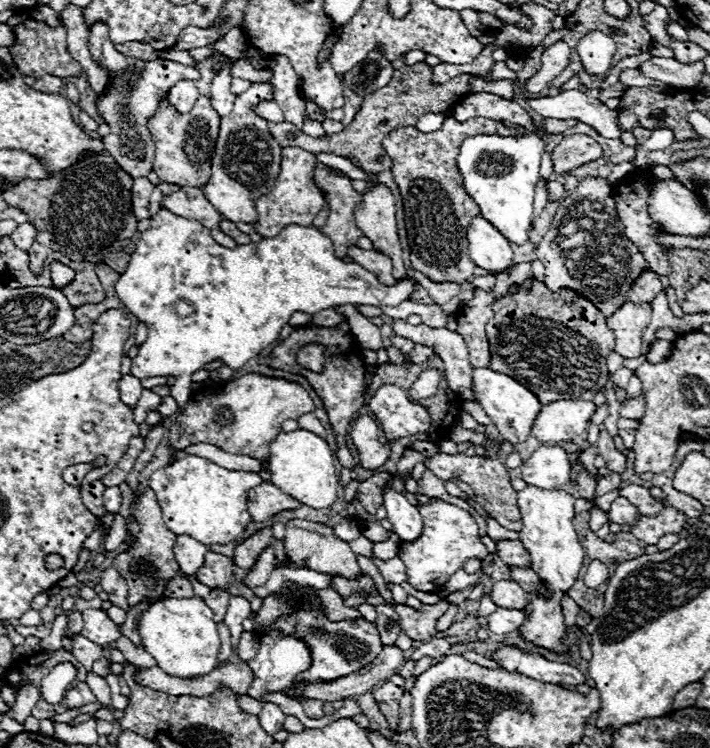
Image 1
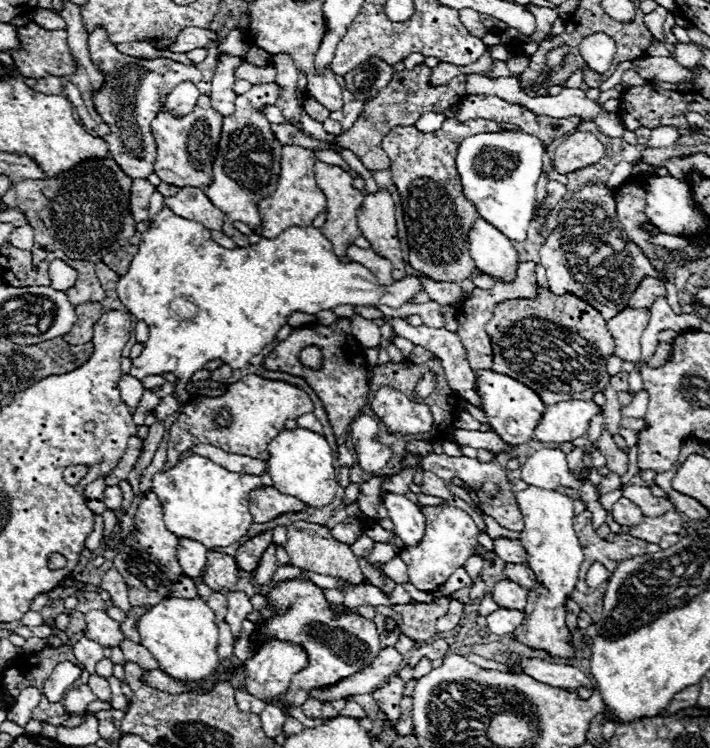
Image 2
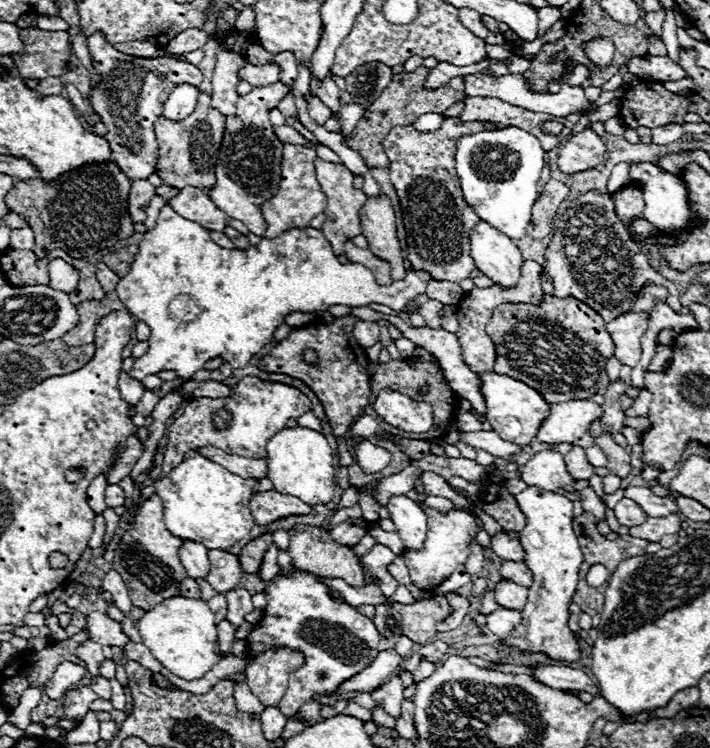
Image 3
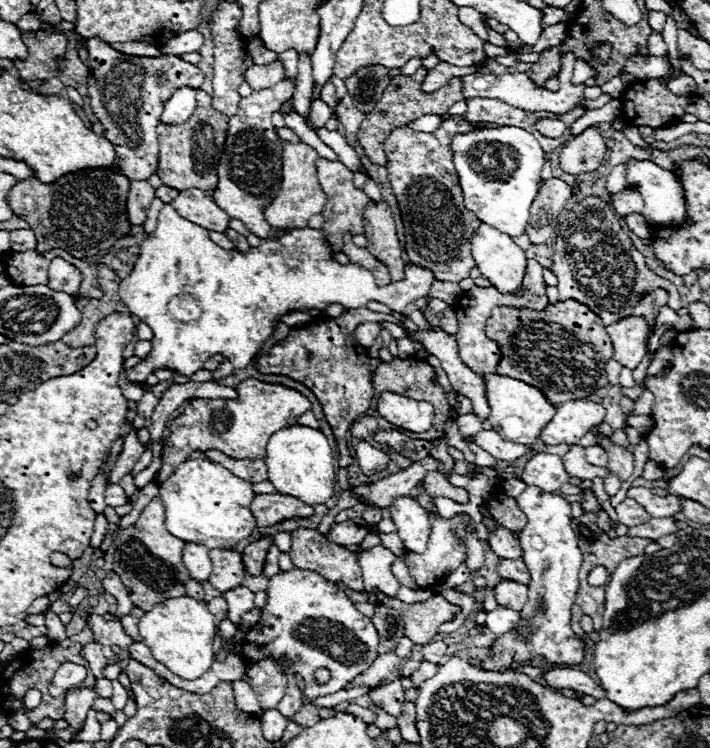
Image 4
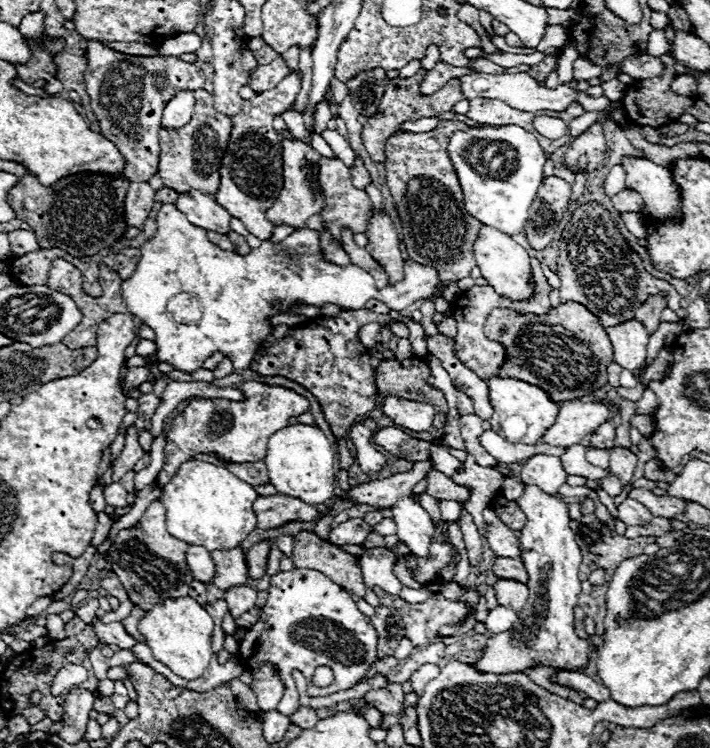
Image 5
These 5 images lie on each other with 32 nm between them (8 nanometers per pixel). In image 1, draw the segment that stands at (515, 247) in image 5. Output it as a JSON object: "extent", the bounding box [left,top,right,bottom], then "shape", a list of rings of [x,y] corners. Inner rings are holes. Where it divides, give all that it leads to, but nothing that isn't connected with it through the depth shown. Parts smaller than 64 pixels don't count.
{"extent":[468,214,514,276],"shape":[[[480,214],[468,228],[468,254],[476,266],[494,276],[514,266],[512,244]]]}

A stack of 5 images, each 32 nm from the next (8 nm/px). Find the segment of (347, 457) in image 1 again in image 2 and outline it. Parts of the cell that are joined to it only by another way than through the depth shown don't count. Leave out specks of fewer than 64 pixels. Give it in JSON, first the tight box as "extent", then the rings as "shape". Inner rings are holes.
{"extent":[264,318,370,466],"shape":[[[340,318],[332,326],[308,324],[304,328],[294,328],[292,334],[286,340],[282,340],[264,358],[264,368],[274,370],[274,372],[286,372],[292,376],[300,376],[308,382],[308,386],[322,400],[328,422],[334,430],[334,436],[338,438],[338,462],[340,462],[340,466],[352,466],[354,458],[348,452],[344,438],[350,432],[352,420],[356,420],[360,410],[368,404],[370,388],[368,388],[368,362],[364,356],[364,348],[352,336],[350,318]],[[310,344],[316,344],[316,348],[322,348],[322,368],[320,370],[312,370],[312,368],[300,364],[300,352],[302,352],[302,348],[306,348]]]}

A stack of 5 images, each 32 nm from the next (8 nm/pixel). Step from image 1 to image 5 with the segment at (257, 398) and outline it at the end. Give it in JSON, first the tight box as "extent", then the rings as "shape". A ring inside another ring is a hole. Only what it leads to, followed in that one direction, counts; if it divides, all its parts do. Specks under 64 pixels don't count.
{"extent":[158,382,310,488],"shape":[[[246,382],[246,384],[240,386],[240,390],[246,394],[246,400],[242,400],[242,402],[230,402],[230,400],[224,400],[224,398],[198,398],[198,400],[192,400],[176,418],[172,418],[172,422],[168,424],[168,430],[166,430],[166,440],[168,440],[166,448],[164,448],[166,462],[164,462],[164,468],[158,474],[158,486],[160,488],[162,488],[162,484],[170,482],[170,476],[174,476],[174,472],[178,472],[178,468],[186,460],[192,460],[196,454],[216,454],[218,458],[222,458],[226,462],[238,462],[238,464],[264,460],[268,438],[274,432],[278,432],[280,428],[288,426],[286,420],[290,416],[300,416],[310,406],[306,398],[302,398],[300,394],[296,394],[288,388],[282,388],[282,386]]]}

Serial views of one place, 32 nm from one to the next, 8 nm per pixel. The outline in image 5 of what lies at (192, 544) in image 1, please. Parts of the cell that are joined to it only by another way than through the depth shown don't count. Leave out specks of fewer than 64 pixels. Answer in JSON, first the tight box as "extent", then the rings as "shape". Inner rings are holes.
{"extent":[186,546,216,584],"shape":[[[188,546],[186,562],[190,562],[190,570],[194,574],[194,580],[198,580],[202,584],[212,584],[212,580],[216,576],[216,566],[214,566],[212,556],[206,548]]]}

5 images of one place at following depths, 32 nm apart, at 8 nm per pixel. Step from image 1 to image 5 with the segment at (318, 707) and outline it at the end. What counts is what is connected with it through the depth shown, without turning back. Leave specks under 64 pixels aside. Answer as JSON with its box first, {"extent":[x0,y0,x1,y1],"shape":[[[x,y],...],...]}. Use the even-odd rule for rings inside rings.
{"extent":[290,708,320,730],"shape":[[[300,708],[298,712],[294,712],[294,716],[290,716],[292,724],[302,728],[302,730],[308,730],[308,728],[314,728],[314,724],[320,720],[316,716],[316,710],[314,708]]]}

